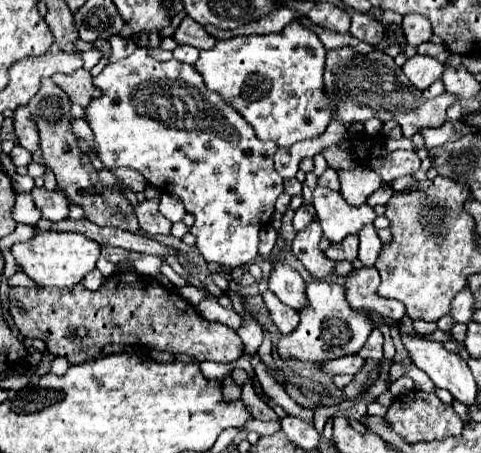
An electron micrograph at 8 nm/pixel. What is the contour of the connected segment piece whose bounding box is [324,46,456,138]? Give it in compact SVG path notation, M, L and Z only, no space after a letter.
M350 46L342 50L330 50L326 54L326 72L324 72L326 94L336 100L336 118L344 122L362 122L372 116L386 120L396 120L402 126L406 138L412 138L420 128L438 128L446 122L446 110L454 104L452 94L442 94L436 100L424 100L422 92L410 84L410 80L396 66L394 58L386 56L382 50L370 54L358 54Z

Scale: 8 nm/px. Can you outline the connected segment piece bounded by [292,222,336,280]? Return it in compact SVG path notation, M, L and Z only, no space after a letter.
M314 222L314 226L308 226L306 230L296 234L294 244L292 244L292 254L304 264L304 268L316 280L324 280L326 276L330 276L336 266L336 262L332 262L330 258L324 256L324 252L320 252L318 248L320 238L322 238L322 230L318 222Z

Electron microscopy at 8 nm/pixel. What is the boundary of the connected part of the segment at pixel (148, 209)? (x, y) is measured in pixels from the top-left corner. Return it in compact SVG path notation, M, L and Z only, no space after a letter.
M154 198L142 202L140 206L134 208L142 230L148 232L148 234L152 234L152 236L156 236L156 234L170 234L170 228L172 228L172 222L166 220L166 218L158 212L159 202L160 198Z

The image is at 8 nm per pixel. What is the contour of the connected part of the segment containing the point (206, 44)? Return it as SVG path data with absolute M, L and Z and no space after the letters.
M188 16L180 22L180 26L176 28L174 32L174 40L182 46L182 44L188 44L188 46L194 46L198 50L210 50L214 48L216 44L216 38L212 38L198 22L190 20Z

